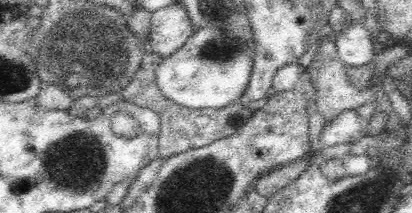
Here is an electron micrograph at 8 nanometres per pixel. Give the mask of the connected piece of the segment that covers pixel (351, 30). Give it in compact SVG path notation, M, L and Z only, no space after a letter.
M361 22L344 23L340 26L334 43L337 54L345 67L367 65L376 57L375 40L370 37L368 30Z

